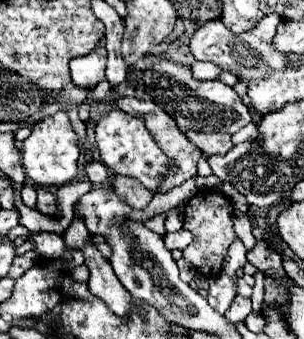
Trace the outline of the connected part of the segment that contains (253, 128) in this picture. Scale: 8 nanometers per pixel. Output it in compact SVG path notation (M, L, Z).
M249 123L247 127L239 129L235 135L233 135L233 143L239 145L239 143L245 143L245 141L257 141L259 139L259 133L257 133L257 123Z

